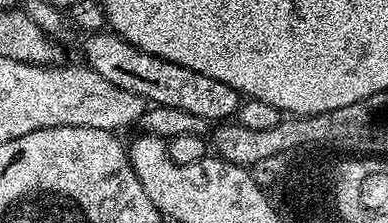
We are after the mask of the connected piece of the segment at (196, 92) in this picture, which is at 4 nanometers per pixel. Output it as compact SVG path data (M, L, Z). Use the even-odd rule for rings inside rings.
M96 32L86 35L87 43L83 46L86 65L96 70L105 80L117 84L117 88L125 88L125 92L140 94L148 103L169 108L181 108L181 112L193 112L193 116L201 116L212 124L223 124L234 119L239 113L241 95L229 84L221 80L213 80L213 76L205 76L201 72L193 72L193 68L185 68L181 64L173 64L169 60L161 60L133 44L129 44L120 34L114 32Z

